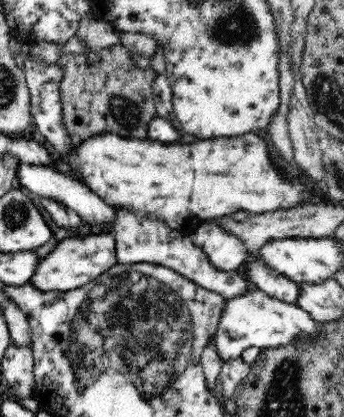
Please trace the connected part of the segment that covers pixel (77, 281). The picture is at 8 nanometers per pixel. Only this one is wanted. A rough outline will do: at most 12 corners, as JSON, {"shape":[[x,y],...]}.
{"shape":[[115,237],[59,240],[39,260],[39,291],[83,287],[118,263]]}

